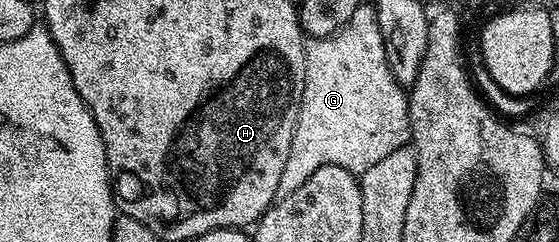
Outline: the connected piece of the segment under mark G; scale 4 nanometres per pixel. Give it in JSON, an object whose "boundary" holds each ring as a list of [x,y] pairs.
{"boundary":[[[370,27],[370,29],[354,28],[338,29],[330,37],[316,37],[306,41],[304,91],[300,99],[298,118],[296,119],[296,127],[292,135],[292,145],[288,147],[288,161],[284,163],[284,172],[280,175],[279,194],[285,195],[296,191],[322,165],[339,165],[352,174],[361,175],[368,171],[370,167],[379,163],[380,159],[387,158],[392,148],[392,142],[390,142],[390,85],[392,86],[392,78],[388,67],[388,59],[384,55],[384,39],[376,27]]]}

